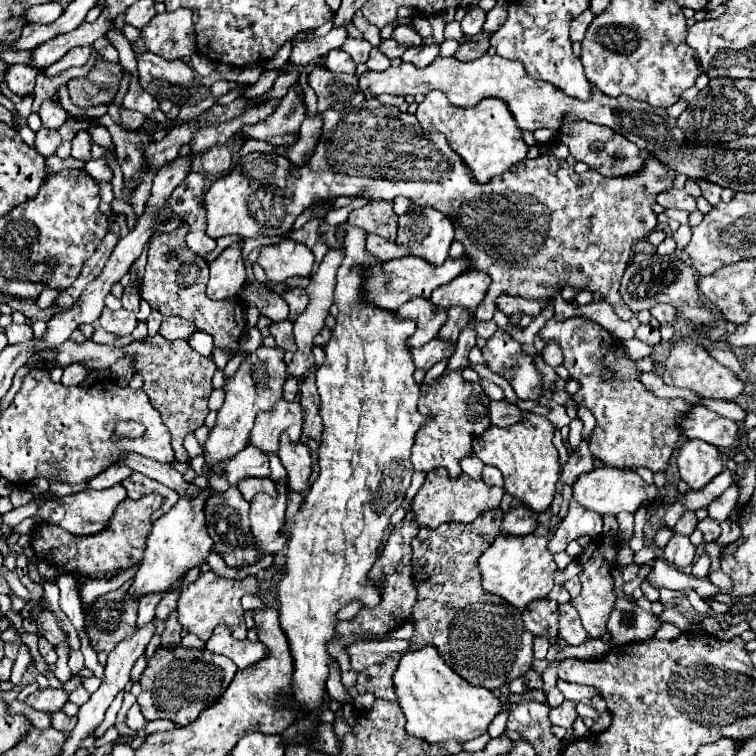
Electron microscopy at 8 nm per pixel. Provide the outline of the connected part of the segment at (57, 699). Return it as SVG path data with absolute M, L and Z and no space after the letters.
M43 689L43 691L35 691L33 695L27 697L27 705L37 709L37 711L45 711L45 713L55 713L61 711L61 707L67 703L69 693L65 689Z

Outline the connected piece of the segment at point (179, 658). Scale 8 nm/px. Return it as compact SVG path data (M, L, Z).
M179 645L157 647L139 677L141 693L137 695L137 703L141 705L141 713L147 721L163 717L177 725L189 725L205 707L213 705L223 695L223 691L233 681L235 671L237 667L231 659L213 655L205 649L193 651Z

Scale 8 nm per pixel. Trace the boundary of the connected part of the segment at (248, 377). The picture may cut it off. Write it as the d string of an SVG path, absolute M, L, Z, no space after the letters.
M261 345L255 353L247 353L245 361L239 365L237 373L225 381L225 403L217 413L217 423L209 431L209 439L205 443L203 457L209 465L215 465L223 459L229 459L243 451L249 443L249 433L255 423L255 415L259 411L269 411L273 403L283 399L283 383L285 383L285 361L279 347Z

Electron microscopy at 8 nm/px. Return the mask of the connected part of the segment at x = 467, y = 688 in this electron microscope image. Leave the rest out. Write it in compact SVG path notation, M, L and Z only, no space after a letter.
M433 647L403 655L393 675L393 689L405 715L409 735L421 737L427 743L445 743L451 739L465 743L475 739L487 733L493 717L503 711L503 703L489 689L469 685L455 671L451 671L451 667L445 665Z

